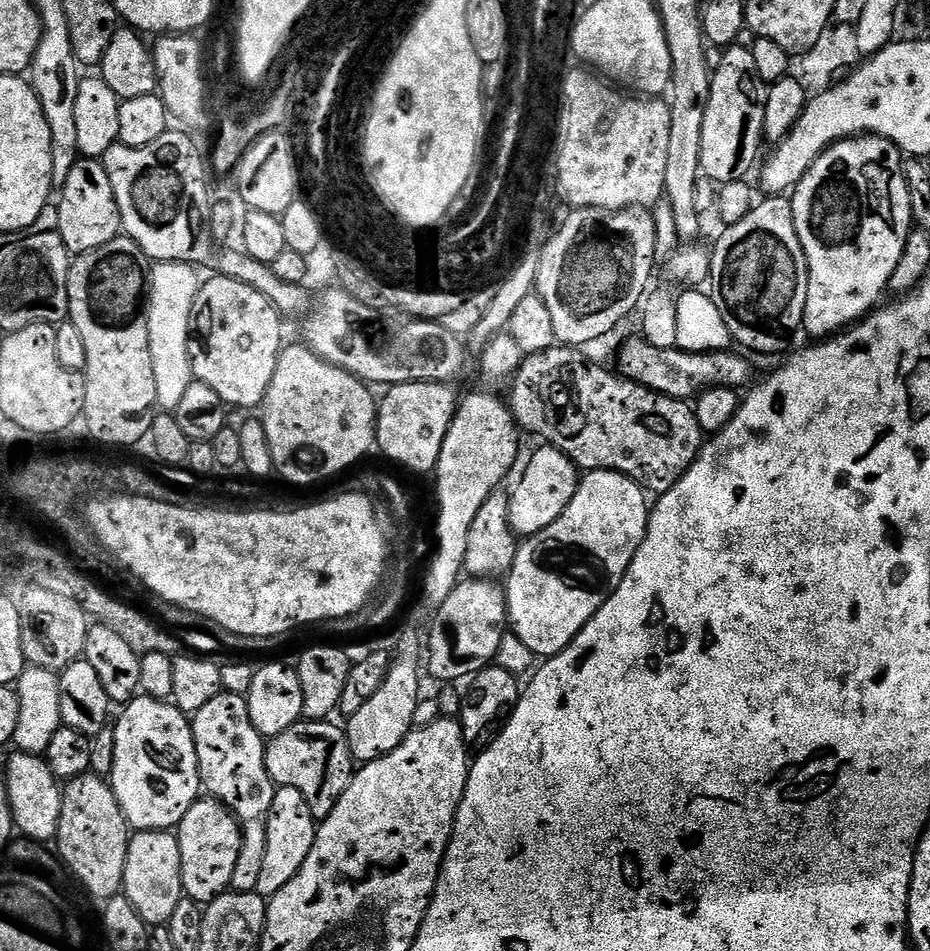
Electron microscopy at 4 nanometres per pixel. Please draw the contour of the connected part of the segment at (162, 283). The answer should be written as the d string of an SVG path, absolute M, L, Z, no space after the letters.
M166 260L151 265L148 278L148 333L150 334L150 362L154 362L156 408L175 413L178 402L193 380L189 339L192 334L192 311L196 295L200 293L202 276L190 264Z

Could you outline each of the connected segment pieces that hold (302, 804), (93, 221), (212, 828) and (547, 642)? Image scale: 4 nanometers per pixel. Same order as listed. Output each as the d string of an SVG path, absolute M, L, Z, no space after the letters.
M277 787L274 794L272 809L268 815L268 825L266 826L266 863L262 866L256 892L259 896L271 898L302 870L302 862L310 854L314 846L316 829L318 822L312 817L310 806L306 798L302 798L302 793L293 788Z
M77 159L59 192L58 226L62 234L62 242L69 253L79 254L98 250L98 246L106 246L106 242L121 235L120 211L118 202L114 198L114 186L110 186L110 174L106 174L103 163L99 159Z
M201 798L186 810L178 825L178 839L182 854L182 886L184 896L195 904L207 906L232 886L238 850L242 850L240 821L229 808L211 798Z
M584 472L574 498L570 498L570 506L546 530L527 537L517 547L514 566L506 577L508 618L511 631L530 646L533 657L547 658L566 650L586 622L618 590L622 578L626 578L626 570L630 570L630 562L634 562L634 554L638 554L638 546L646 538L650 511L647 498L645 489L620 472Z

